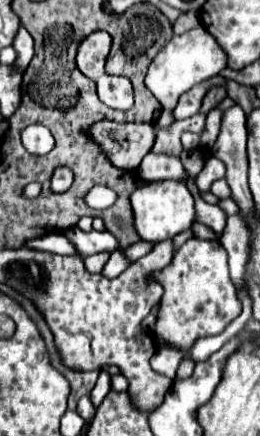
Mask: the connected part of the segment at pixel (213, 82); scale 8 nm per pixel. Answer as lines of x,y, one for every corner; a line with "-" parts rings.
217,75
217,77
211,77
211,79
203,81
203,83
199,83
199,85
191,87
189,91
185,91
185,93
179,97
179,103
177,103
175,111
173,111
175,119
187,119
187,117
199,113
201,101
203,101
205,93
207,93
211,87
225,87
225,79
223,79
221,75

